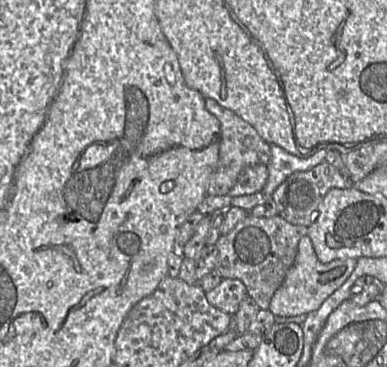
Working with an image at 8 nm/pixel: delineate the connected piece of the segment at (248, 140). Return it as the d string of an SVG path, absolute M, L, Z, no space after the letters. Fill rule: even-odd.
M205 98L206 109L220 122L221 144L217 167L212 174L207 187L207 195L226 195L237 181L243 168L257 164L267 165L271 158L271 147L255 130L231 109L222 107L216 100Z

